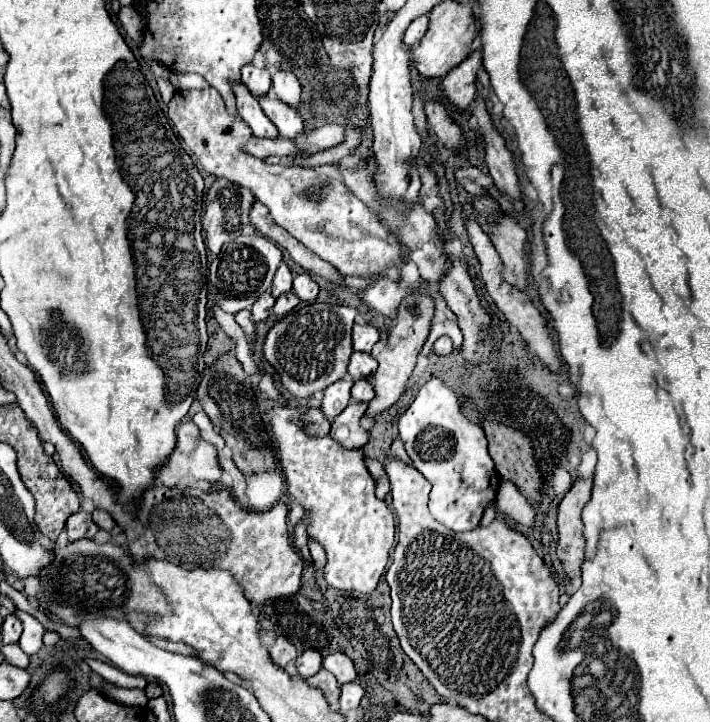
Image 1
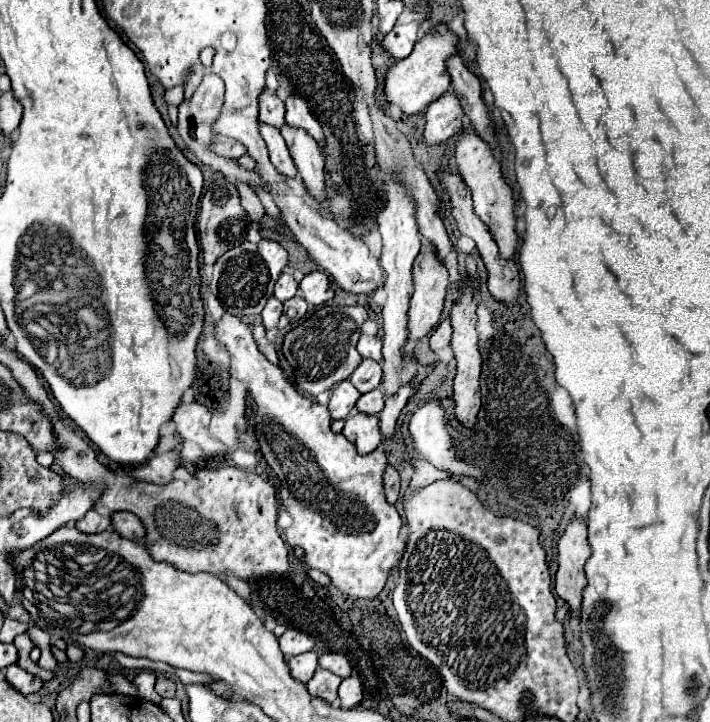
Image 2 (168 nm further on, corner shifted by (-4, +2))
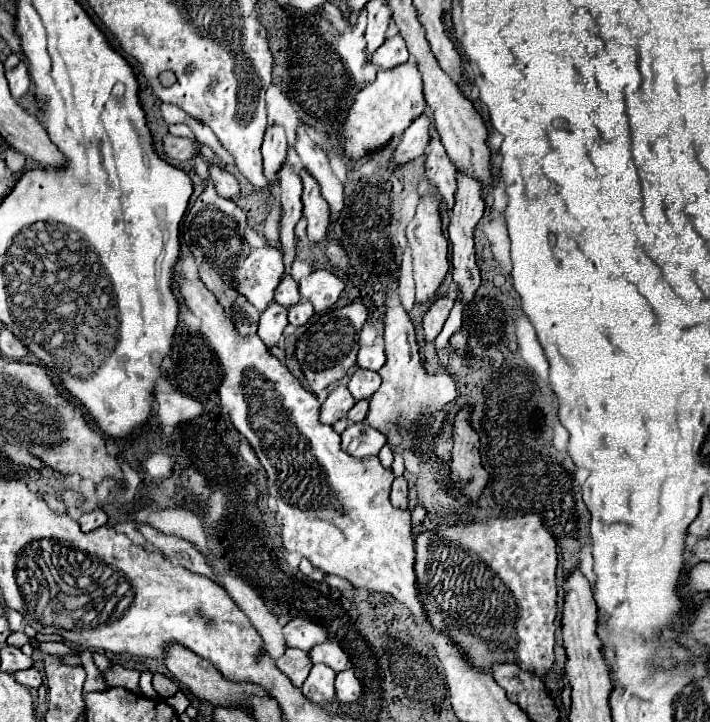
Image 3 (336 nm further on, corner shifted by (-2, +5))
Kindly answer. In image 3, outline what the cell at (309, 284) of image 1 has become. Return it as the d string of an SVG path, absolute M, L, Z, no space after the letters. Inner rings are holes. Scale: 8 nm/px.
M316 269L300 279L300 295L302 299L314 305L316 313L322 313L328 307L332 307L342 291L344 281L326 269Z

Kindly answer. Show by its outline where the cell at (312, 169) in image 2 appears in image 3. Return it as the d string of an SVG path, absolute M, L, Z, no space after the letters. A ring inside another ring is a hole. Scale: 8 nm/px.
M308 169L300 171L300 179L304 183L302 203L304 203L304 215L308 219L308 239L310 241L322 241L326 237L328 225L330 225L330 207L326 205L318 181L308 173Z

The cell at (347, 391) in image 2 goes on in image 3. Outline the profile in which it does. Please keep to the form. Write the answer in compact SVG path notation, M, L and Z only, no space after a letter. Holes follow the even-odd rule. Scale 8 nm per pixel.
M338 385L334 391L330 391L328 399L324 401L322 411L320 411L320 421L328 423L328 425L334 425L338 419L346 417L346 413L354 407L354 403L356 403L356 399L348 391L348 387Z

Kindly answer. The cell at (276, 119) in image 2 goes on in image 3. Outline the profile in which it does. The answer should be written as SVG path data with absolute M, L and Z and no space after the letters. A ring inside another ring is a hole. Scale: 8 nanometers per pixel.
M268 125L264 143L262 143L262 157L264 157L264 167L266 167L266 177L270 177L276 183L276 169L286 161L286 133L282 125Z

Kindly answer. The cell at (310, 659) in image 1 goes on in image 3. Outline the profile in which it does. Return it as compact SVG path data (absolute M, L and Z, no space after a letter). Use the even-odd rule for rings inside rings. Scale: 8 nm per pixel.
M286 649L286 653L276 659L278 669L296 685L302 687L302 683L306 681L310 669L312 669L312 661L310 655L302 649Z

